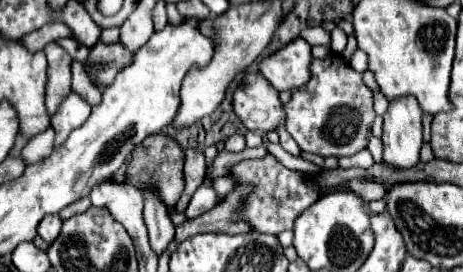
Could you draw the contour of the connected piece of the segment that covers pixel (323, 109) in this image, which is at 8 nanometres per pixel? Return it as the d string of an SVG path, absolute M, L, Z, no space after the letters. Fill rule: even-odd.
M330 53L324 59L312 59L308 83L292 91L292 97L284 105L284 111L286 127L294 141L300 145L300 149L322 157L344 157L362 151L368 145L368 139L372 135L372 123L376 117L372 91L364 85L362 75L356 73L338 53ZM338 105L344 105L344 109ZM316 127L324 127L324 141L320 139L320 129Z

